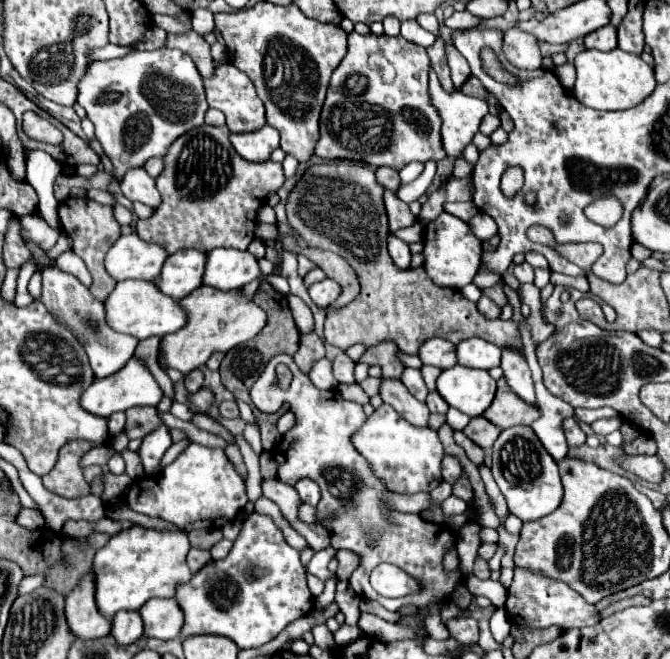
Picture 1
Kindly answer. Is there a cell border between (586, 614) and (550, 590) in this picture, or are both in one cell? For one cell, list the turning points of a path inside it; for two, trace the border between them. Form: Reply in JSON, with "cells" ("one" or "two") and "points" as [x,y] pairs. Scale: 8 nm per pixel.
{"cells":"one","points":[[567,596]]}

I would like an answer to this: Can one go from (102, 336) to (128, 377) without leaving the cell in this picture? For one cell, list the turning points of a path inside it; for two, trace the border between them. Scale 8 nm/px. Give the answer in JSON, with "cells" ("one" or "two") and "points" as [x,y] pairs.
{"cells":"two","points":[[95,378],[109,377],[117,373],[126,366],[126,363],[134,355]]}

